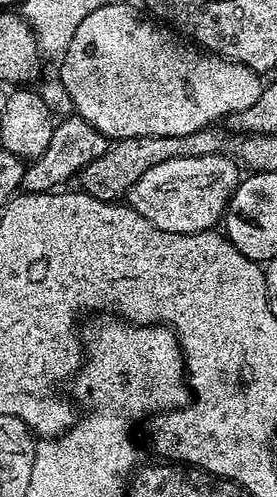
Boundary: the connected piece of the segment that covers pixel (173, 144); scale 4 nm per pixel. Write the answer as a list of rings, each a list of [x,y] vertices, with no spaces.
[[[211,126],[187,136],[141,136],[115,140],[103,156],[96,158],[96,162],[88,162],[88,166],[84,166],[80,173],[81,191],[101,200],[121,201],[130,188],[136,186],[136,182],[140,182],[140,177],[145,172],[152,170],[152,166],[160,166],[160,162],[168,162],[168,158],[221,153],[225,149],[227,133],[217,132],[218,130],[217,127]]]

